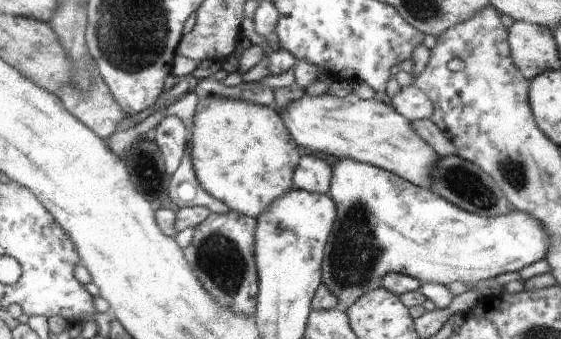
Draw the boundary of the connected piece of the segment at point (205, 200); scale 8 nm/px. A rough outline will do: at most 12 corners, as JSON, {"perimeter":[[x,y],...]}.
{"perimeter":[[186,153],[168,182],[168,197],[180,208],[200,206],[228,213],[226,203],[198,183]]}

